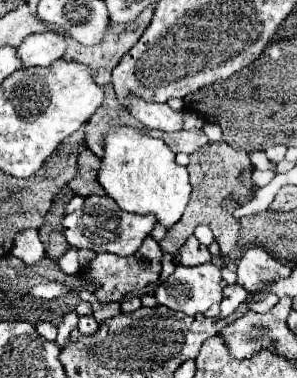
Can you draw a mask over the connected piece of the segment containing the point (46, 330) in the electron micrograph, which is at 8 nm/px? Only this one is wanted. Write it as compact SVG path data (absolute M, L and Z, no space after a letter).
M40 321L40 323L36 323L36 331L38 331L44 339L48 339L48 341L54 341L54 339L56 339L56 325L54 325L54 323Z

